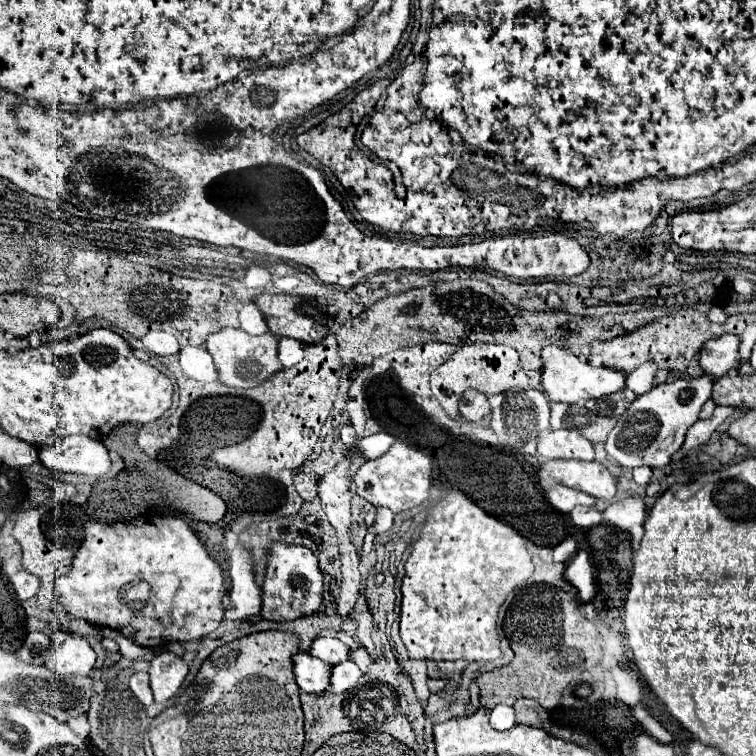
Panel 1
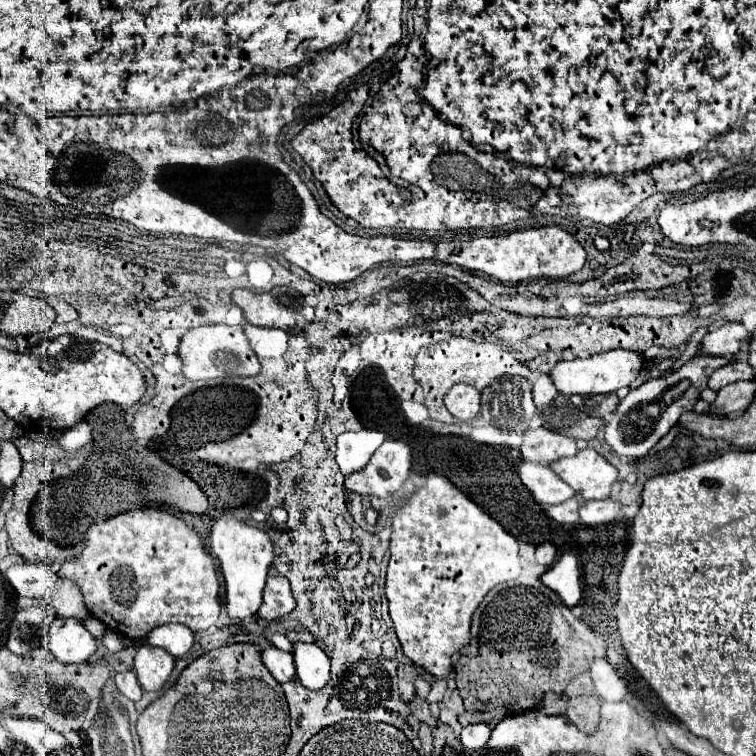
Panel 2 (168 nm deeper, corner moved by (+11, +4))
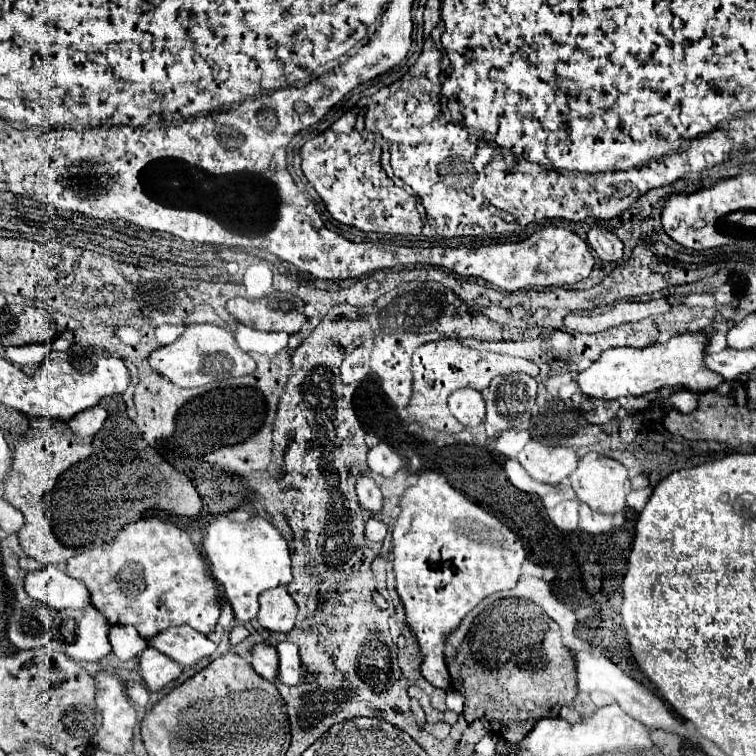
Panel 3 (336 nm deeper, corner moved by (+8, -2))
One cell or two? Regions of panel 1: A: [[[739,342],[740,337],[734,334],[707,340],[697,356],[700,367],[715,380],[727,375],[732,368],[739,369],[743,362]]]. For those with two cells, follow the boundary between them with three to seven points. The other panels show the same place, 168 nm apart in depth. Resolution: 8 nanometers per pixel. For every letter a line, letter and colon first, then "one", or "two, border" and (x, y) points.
A: one

